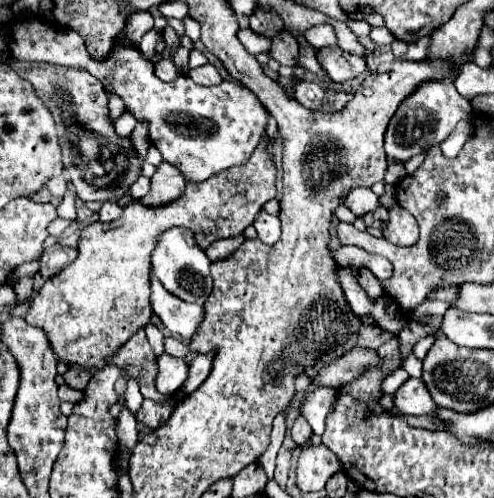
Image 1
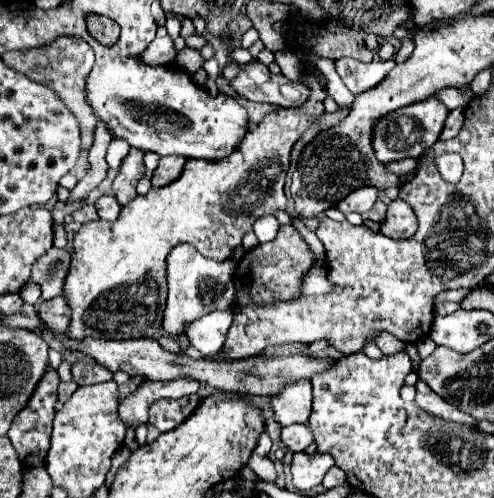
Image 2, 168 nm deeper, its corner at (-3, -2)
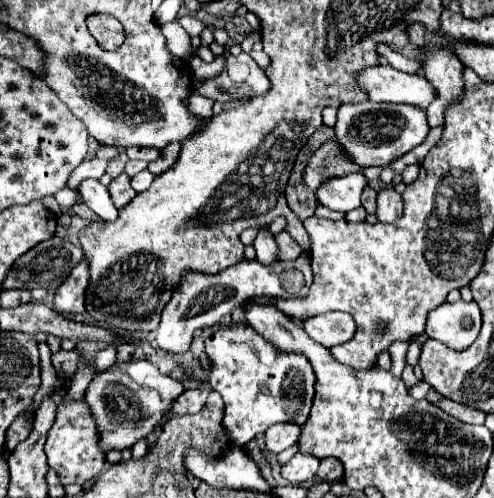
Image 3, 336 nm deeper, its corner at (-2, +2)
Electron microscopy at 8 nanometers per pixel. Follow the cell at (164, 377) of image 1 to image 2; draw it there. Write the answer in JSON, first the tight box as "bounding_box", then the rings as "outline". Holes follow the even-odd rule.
{"bounding_box":[119,378,199,428],"outline":[[[177,378],[169,382],[157,382],[157,380],[145,380],[133,394],[129,394],[125,400],[119,400],[119,416],[121,422],[129,428],[137,428],[139,424],[149,422],[149,406],[155,404],[161,398],[183,398],[189,394],[195,394],[199,384],[189,378]]]}

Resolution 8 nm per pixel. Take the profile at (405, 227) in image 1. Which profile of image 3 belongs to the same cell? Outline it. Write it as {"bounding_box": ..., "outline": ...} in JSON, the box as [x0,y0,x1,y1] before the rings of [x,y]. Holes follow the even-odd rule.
{"bounding_box":[376,186,404,224],"outline":[[[384,186],[378,190],[378,210],[376,218],[378,222],[392,224],[404,214],[404,200],[402,196],[394,190],[394,186]]]}

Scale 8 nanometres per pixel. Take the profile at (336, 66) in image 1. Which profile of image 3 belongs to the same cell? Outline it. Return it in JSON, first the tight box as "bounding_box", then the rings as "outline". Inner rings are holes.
{"bounding_box":[354,64,438,108],"outline":[[[390,64],[366,66],[354,78],[372,102],[402,102],[428,108],[438,96],[438,90],[424,76],[400,72]]]}

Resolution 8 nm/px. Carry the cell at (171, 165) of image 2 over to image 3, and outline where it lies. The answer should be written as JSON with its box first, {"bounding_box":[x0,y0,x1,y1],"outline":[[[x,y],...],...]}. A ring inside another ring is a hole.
{"bounding_box":[148,144,180,176],"outline":[[[168,144],[168,148],[166,148],[164,152],[160,152],[160,158],[154,160],[154,162],[148,166],[148,170],[150,170],[154,176],[158,176],[158,174],[166,172],[168,168],[172,168],[172,166],[176,164],[178,156],[180,156],[180,144]]]}

